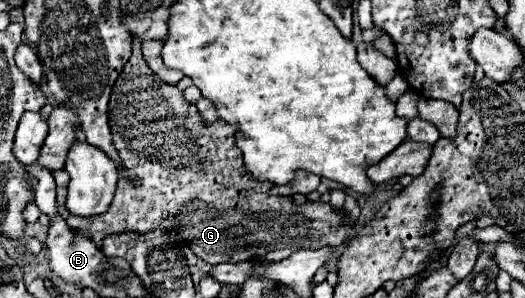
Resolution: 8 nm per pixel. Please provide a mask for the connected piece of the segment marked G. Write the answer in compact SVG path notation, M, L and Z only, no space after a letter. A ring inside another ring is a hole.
M132 41L132 57L124 65L110 97L110 127L114 129L114 145L128 171L136 173L142 185L128 181L118 181L118 189L108 213L96 219L68 221L76 231L88 231L96 247L102 247L102 239L110 233L138 231L146 233L156 227L168 231L178 231L178 237L188 243L188 247L206 263L240 263L250 259L260 261L282 261L300 249L320 249L338 247L352 237L352 225L338 225L342 221L342 211L334 211L328 203L304 203L294 205L290 197L272 197L268 193L258 193L254 189L242 189L238 183L218 183L216 179L216 157L230 155L232 141L236 141L236 127L224 121L206 125L196 109L190 105L178 87L164 83L146 65L140 41Z

